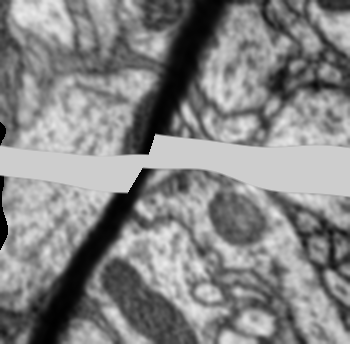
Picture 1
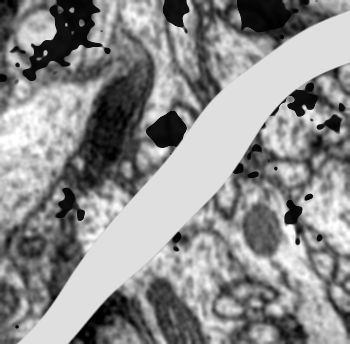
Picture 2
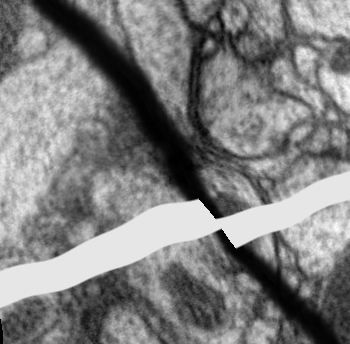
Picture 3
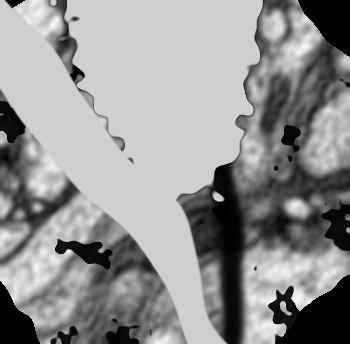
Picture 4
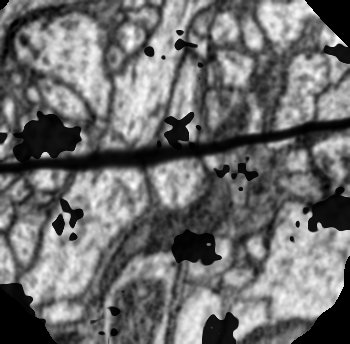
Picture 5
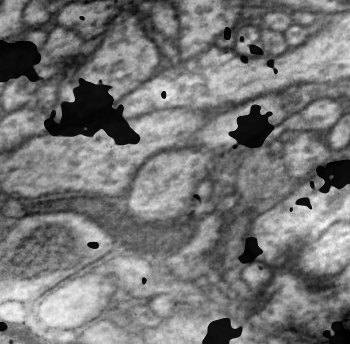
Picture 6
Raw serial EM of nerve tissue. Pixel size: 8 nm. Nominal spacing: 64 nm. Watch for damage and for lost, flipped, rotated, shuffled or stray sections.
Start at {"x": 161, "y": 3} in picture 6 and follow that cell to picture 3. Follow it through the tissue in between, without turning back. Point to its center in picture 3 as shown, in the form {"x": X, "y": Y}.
{"x": 274, "y": 167}

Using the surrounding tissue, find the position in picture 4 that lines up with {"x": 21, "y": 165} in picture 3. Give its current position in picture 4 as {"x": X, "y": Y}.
{"x": 267, "y": 284}

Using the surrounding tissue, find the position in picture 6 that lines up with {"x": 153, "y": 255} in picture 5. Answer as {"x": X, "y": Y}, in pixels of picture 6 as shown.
{"x": 90, "y": 225}

